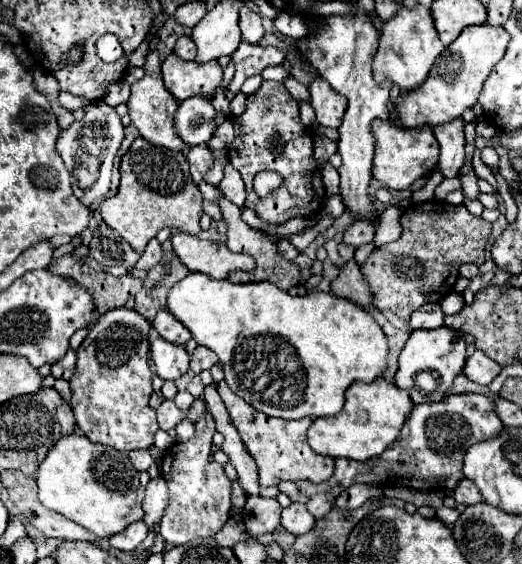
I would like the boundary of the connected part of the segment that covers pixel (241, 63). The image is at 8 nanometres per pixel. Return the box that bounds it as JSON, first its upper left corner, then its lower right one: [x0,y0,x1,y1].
[228,41,284,94]

